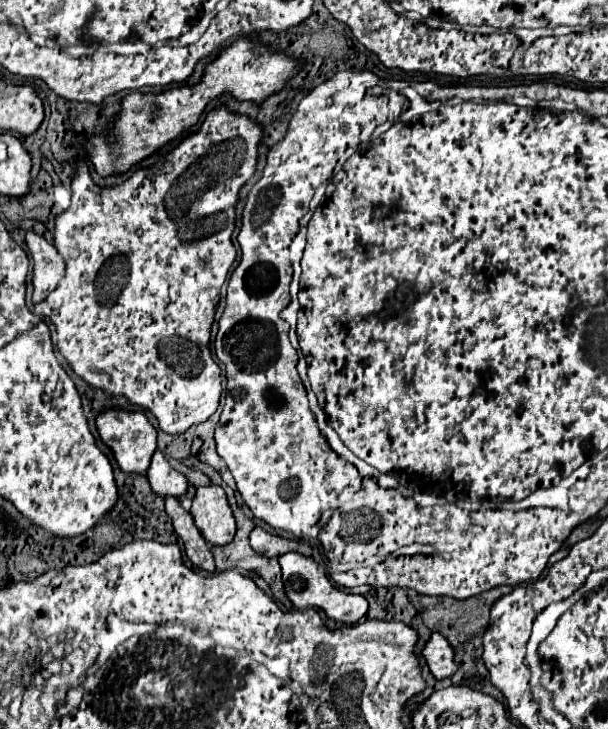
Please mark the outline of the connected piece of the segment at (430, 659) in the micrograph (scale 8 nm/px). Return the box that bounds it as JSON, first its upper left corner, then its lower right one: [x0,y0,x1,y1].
[422,632,456,678]

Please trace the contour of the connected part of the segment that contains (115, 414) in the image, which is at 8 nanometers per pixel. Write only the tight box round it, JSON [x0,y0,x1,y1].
[96,410,156,474]

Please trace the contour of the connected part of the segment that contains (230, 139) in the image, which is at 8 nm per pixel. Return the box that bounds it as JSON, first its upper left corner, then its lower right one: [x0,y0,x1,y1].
[36,104,264,434]

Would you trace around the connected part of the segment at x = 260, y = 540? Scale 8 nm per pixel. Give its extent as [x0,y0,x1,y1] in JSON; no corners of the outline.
[250,528,310,556]

